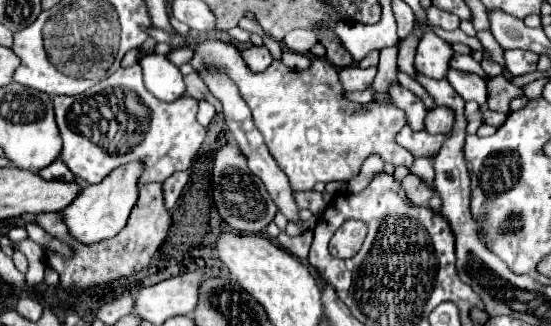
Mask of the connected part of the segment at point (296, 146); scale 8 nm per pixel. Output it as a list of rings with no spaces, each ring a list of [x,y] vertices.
[[[150,28],[150,36],[158,42],[168,42],[172,46],[180,46],[182,42],[188,42],[188,46],[192,46],[196,50],[194,58],[192,58],[192,66],[198,70],[202,68],[202,64],[210,64],[210,66],[222,66],[228,76],[236,82],[236,86],[240,88],[242,98],[246,100],[246,104],[252,110],[256,128],[262,132],[264,142],[272,154],[272,158],[278,162],[278,166],[282,168],[282,172],[288,176],[292,190],[312,190],[312,186],[316,182],[332,182],[332,180],[344,180],[348,182],[350,178],[354,178],[360,170],[360,164],[370,156],[370,154],[380,154],[384,158],[384,162],[394,162],[396,166],[406,164],[412,166],[414,156],[408,154],[408,150],[404,150],[402,146],[398,146],[394,142],[396,134],[400,132],[400,128],[406,124],[406,116],[402,114],[402,110],[388,106],[388,104],[378,104],[378,102],[370,102],[370,104],[354,104],[348,102],[342,92],[342,84],[338,80],[338,70],[326,60],[326,58],[314,58],[310,70],[290,70],[288,66],[284,66],[282,62],[272,62],[264,72],[252,72],[240,56],[240,50],[234,44],[224,44],[224,42],[190,42],[188,38],[176,34],[176,36],[166,36],[164,30],[160,28]]]

